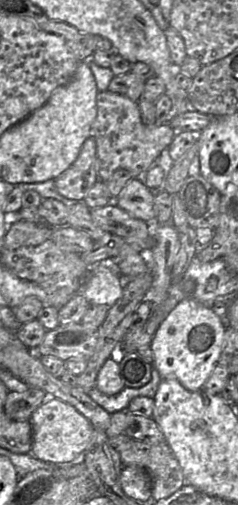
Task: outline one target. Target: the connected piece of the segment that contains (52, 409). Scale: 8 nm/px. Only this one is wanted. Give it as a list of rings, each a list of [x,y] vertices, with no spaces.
[[[48,397],[30,418],[32,426],[31,454],[44,462],[72,463],[85,454],[94,432],[92,424],[74,407],[54,397]]]

